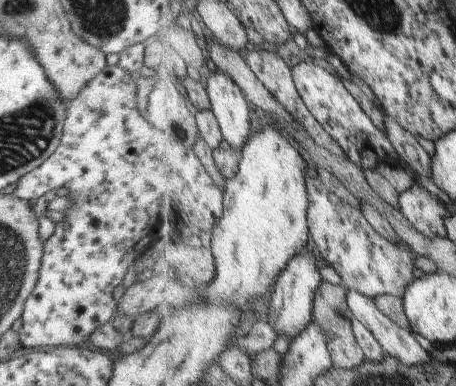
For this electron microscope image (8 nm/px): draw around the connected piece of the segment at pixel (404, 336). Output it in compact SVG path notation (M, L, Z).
M348 290L347 293L348 305L353 311L353 316L365 323L365 327L374 333L377 341L383 346L385 355L393 355L409 366L439 363L438 360L434 362L429 357L429 352L421 347L412 330L407 331L389 319L377 307L374 298L355 290Z

